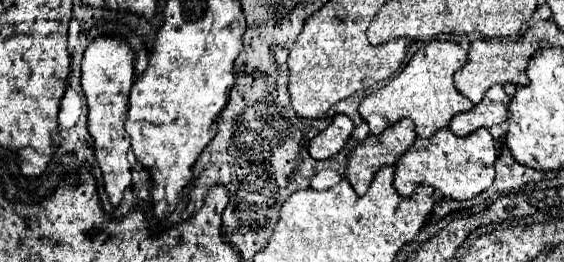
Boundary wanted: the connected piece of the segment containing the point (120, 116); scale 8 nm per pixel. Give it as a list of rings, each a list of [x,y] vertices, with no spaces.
[[[98,36],[84,52],[82,60],[82,90],[88,102],[88,132],[94,140],[94,156],[104,176],[104,190],[114,208],[122,200],[124,188],[130,184],[130,164],[126,160],[130,138],[124,130],[128,114],[128,96],[134,84],[134,52],[118,38]]]

